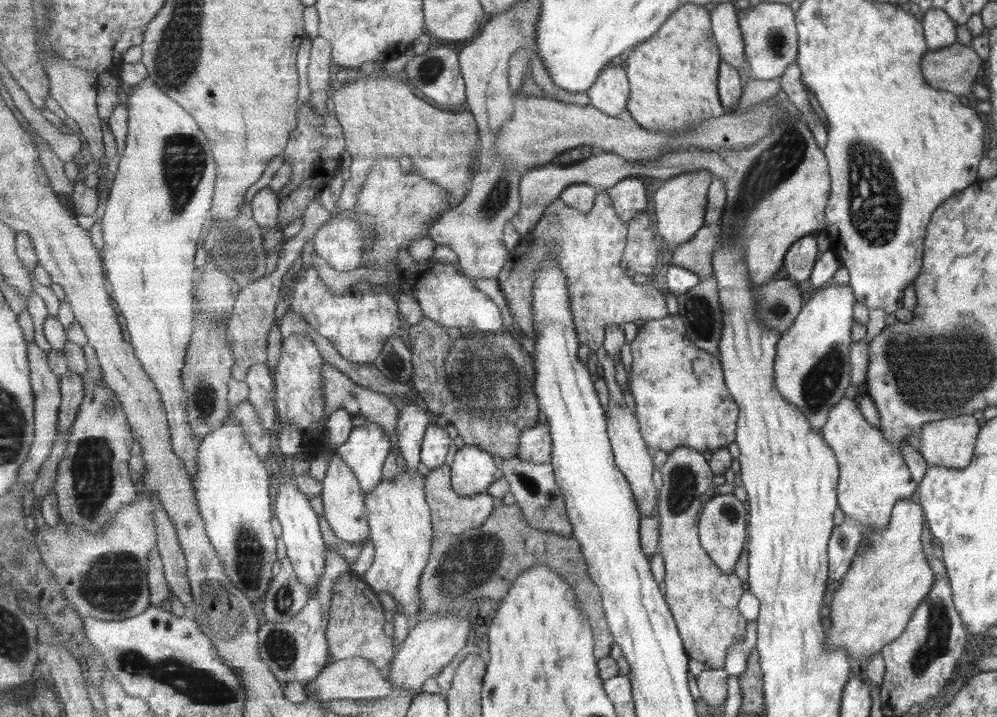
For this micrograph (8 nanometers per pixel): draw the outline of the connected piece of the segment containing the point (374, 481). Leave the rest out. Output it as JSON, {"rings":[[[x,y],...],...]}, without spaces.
{"rings":[[[375,422],[355,426],[347,442],[337,449],[356,472],[363,496],[367,498],[384,479],[384,464],[395,439]]]}

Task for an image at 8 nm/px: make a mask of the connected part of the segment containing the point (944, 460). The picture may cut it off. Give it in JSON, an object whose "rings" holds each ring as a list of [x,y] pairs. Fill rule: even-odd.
{"rings":[[[971,415],[927,422],[917,433],[918,452],[928,466],[964,469],[971,462],[979,428]]]}

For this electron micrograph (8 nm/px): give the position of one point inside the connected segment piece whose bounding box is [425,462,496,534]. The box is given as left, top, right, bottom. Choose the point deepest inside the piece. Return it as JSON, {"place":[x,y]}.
{"place":[453,513]}

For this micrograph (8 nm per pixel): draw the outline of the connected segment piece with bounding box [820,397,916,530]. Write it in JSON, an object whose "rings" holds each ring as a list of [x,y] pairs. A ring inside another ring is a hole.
{"rings":[[[839,399],[829,410],[827,420],[820,432],[825,444],[832,450],[838,464],[836,488],[837,508],[860,522],[869,530],[881,530],[888,522],[892,506],[901,499],[914,499],[916,483],[909,477],[909,471],[901,459],[899,451],[882,437],[879,429],[872,428],[863,420],[855,400]]]}

